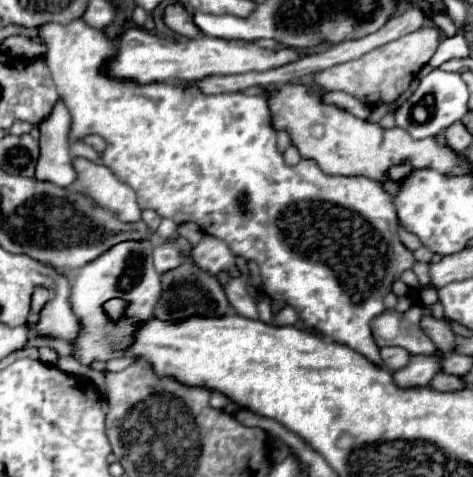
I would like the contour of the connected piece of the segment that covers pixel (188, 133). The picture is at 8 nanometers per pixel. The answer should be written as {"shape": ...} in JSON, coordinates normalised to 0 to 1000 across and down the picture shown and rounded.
{"shape":[[[171,38],[154,42],[142,55],[95,50],[95,55],[82,59],[82,80],[99,96],[95,122],[99,122],[99,138],[108,147],[116,184],[125,193],[125,205],[129,205],[129,214],[137,214],[137,222],[142,222],[142,231],[150,239],[150,268],[146,268],[146,294],[150,298],[171,294],[171,289],[180,289],[188,281],[209,281],[226,298],[226,310],[218,319],[222,323],[218,335],[230,335],[230,356],[239,356],[239,365],[256,382],[273,386],[285,398],[290,428],[298,436],[319,436],[319,440],[336,444],[345,457],[362,457],[374,470],[387,470],[387,465],[404,461],[404,465],[421,470],[433,491],[467,499],[497,537],[510,537],[518,545],[535,545],[535,549],[548,553],[552,587],[556,587],[556,600],[560,600],[564,616],[573,625],[594,625],[603,637],[619,642],[628,650],[636,675],[645,679],[645,688],[666,692],[666,696],[683,700],[687,709],[700,709],[712,721],[738,725],[742,734],[755,734],[759,742],[772,742],[772,751],[780,751],[784,759],[797,759],[797,767],[810,763],[805,746],[801,746],[801,730],[797,730],[797,721],[789,713],[780,679],[784,679],[784,671],[793,662],[801,662],[814,650],[810,625],[822,616],[827,595],[835,587],[844,587],[852,566],[873,558],[877,541],[873,541],[873,532],[860,520],[844,516],[844,503],[839,503],[844,461],[839,461],[827,411],[801,390],[801,382],[793,382],[784,373],[772,373],[772,369],[700,369],[700,365],[687,365],[670,348],[670,340],[645,335],[645,331],[632,344],[624,344],[624,348],[607,348],[598,327],[594,327],[594,319],[586,314],[586,302],[581,302],[581,268],[577,268],[577,256],[573,256],[564,210],[552,205],[552,201],[522,201],[514,193],[442,201],[442,197],[429,197],[421,189],[416,172],[395,172],[395,176],[391,172],[374,172],[374,176],[345,172],[345,176],[294,180],[294,176],[281,176],[281,172],[239,168],[230,159],[214,155],[218,130],[239,117],[243,101],[239,101],[239,92],[226,84],[226,75],[214,63],[188,59]]]}

